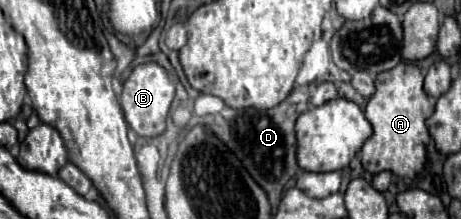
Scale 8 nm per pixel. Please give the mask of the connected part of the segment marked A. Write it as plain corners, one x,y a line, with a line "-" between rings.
399,62
393,70
385,70
375,78
375,94
365,106
365,118
373,126
373,136
361,148
363,168
371,174
391,170
395,176
413,178
423,170
427,160
427,144
431,142
425,118
433,112
435,100
423,90
423,74
413,62

